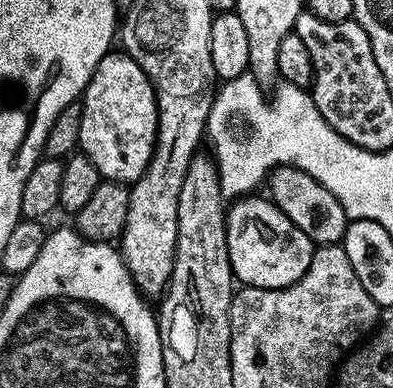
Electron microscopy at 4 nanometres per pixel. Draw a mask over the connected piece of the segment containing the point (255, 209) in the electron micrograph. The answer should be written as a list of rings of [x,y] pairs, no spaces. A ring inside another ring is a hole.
[[[251,194],[235,199],[229,205],[226,214],[228,258],[234,271],[234,279],[239,285],[248,288],[267,288],[268,290],[287,288],[300,278],[304,278],[304,274],[310,269],[316,246],[310,241],[308,234],[304,234],[304,230],[300,230],[300,226],[296,226],[292,218],[288,218],[288,214],[284,214],[284,210],[276,207],[273,200],[265,195],[262,195],[263,197],[258,195],[262,194]]]

